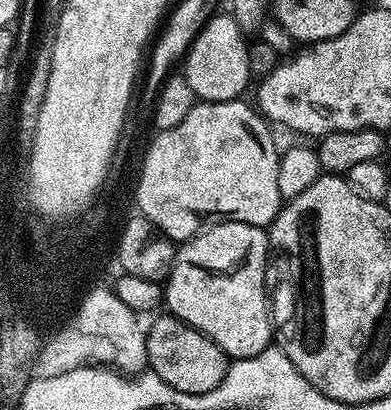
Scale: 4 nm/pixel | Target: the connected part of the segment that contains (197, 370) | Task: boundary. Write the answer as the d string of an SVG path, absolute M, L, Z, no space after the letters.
M168 313L161 314L152 320L153 324L148 324L145 333L148 370L179 393L211 393L211 389L215 389L215 385L219 385L229 372L230 360L225 352L215 345L215 341L199 333L199 329Z

